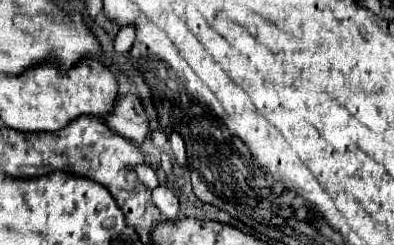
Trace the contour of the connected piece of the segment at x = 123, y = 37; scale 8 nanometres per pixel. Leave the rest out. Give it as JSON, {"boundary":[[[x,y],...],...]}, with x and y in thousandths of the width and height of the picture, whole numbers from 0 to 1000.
{"boundary":[[[317,102],[312,118],[302,118],[302,135],[292,151],[292,216],[302,216],[302,224],[322,216],[332,200],[338,167],[343,167],[343,102],[332,102],[332,110]]]}

